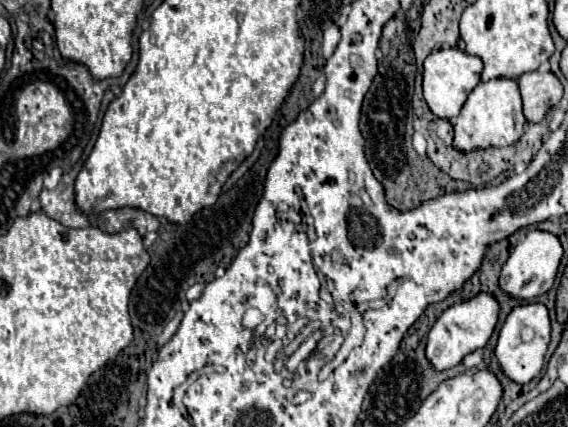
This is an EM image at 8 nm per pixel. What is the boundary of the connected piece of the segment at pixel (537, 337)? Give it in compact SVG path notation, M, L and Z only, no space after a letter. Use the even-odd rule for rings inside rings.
M536 302L520 304L508 314L508 318L498 334L494 356L496 356L496 362L500 364L500 370L504 372L504 376L510 378L512 382L524 386L540 374L540 370L544 366L544 356L546 356L548 344L550 344L550 318L548 318L546 306L536 304Z

